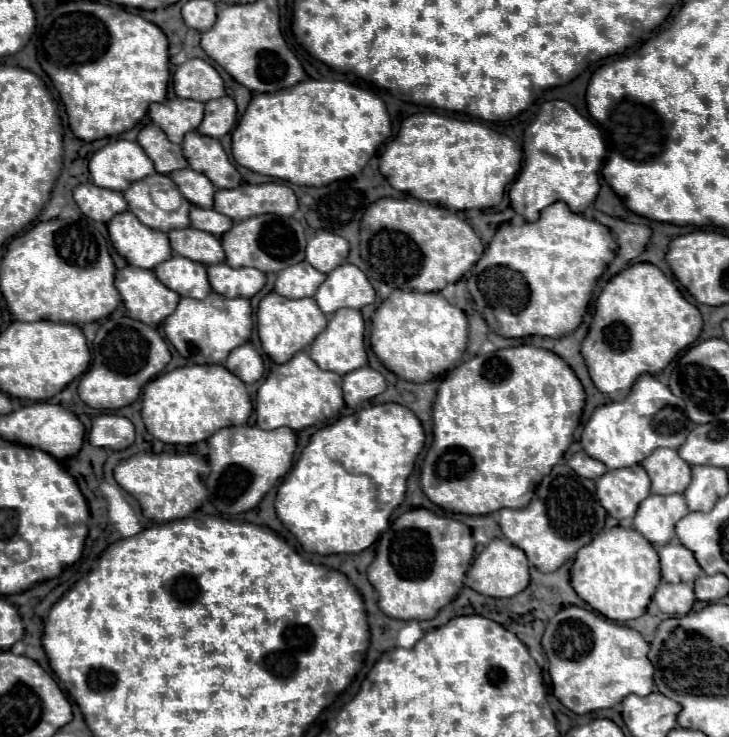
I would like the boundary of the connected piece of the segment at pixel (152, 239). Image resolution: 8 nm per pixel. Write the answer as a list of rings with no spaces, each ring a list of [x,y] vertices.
[[[131,211],[115,215],[107,227],[115,251],[133,267],[153,269],[173,255],[167,233],[143,225]]]

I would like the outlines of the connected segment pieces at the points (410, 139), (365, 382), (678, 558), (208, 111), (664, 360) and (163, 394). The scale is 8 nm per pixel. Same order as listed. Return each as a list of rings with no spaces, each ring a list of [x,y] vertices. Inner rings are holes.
[[[415,113],[401,123],[397,137],[385,145],[385,151],[379,159],[379,169],[389,185],[397,191],[411,193],[421,201],[431,201],[455,211],[465,211],[499,205],[505,187],[517,177],[517,171],[521,169],[521,159],[523,153],[515,141],[485,127],[479,121],[459,121],[437,113]]]
[[[369,365],[343,375],[343,395],[345,395],[347,407],[351,409],[359,407],[363,401],[373,399],[383,391],[385,391],[383,375],[371,369]]]
[[[671,541],[659,549],[661,575],[667,583],[691,583],[701,575],[701,567],[693,553],[679,541]]]
[[[225,95],[219,99],[211,99],[205,103],[205,117],[197,131],[201,135],[219,139],[235,127],[235,119],[237,119],[237,107],[231,97]]]
[[[635,263],[625,271],[617,273],[601,291],[595,305],[593,323],[581,347],[581,355],[585,357],[595,387],[601,393],[611,395],[613,401],[617,401],[631,391],[631,385],[637,381],[637,377],[641,377],[643,373],[657,375],[671,363],[671,359],[679,351],[693,345],[701,335],[701,327],[703,317],[699,309],[681,295],[675,281],[671,281],[661,269],[657,269],[651,263]]]
[[[185,365],[145,385],[141,417],[155,439],[173,445],[193,445],[209,439],[221,427],[245,425],[251,409],[253,405],[245,383],[223,365]]]

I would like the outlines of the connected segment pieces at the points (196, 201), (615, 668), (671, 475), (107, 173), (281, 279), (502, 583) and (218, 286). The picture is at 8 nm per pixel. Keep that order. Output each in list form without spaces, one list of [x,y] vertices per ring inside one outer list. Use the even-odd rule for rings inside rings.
[[[181,169],[169,173],[169,177],[177,183],[179,191],[189,199],[189,203],[197,207],[213,207],[213,197],[215,197],[215,187],[213,183],[203,175],[193,169]]]
[[[563,607],[545,629],[541,645],[549,657],[553,695],[573,713],[583,715],[613,707],[627,695],[653,691],[653,665],[647,659],[649,643],[631,627],[617,625],[583,607]]]
[[[655,449],[641,465],[651,477],[651,491],[657,495],[683,493],[691,483],[691,467],[679,457],[677,449]]]
[[[117,139],[91,157],[89,173],[97,187],[125,191],[129,183],[153,175],[155,167],[137,141]]]
[[[301,261],[293,267],[287,267],[285,271],[277,273],[275,281],[275,293],[287,297],[287,299],[301,299],[301,297],[313,297],[319,285],[325,281],[325,273],[311,267],[307,261]]]
[[[493,539],[473,561],[471,569],[467,571],[467,585],[481,593],[481,595],[489,595],[489,597],[513,597],[517,593],[521,593],[527,585],[529,585],[529,561],[525,557],[525,553],[511,545],[505,539]]]
[[[219,263],[219,265],[209,265],[207,275],[213,291],[225,297],[251,299],[265,285],[265,273],[253,267],[233,269],[227,263]]]

